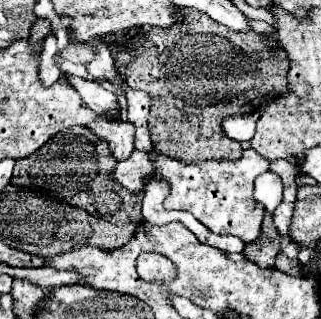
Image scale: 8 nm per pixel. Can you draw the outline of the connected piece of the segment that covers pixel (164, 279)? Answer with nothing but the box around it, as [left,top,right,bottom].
[138,252,177,285]

